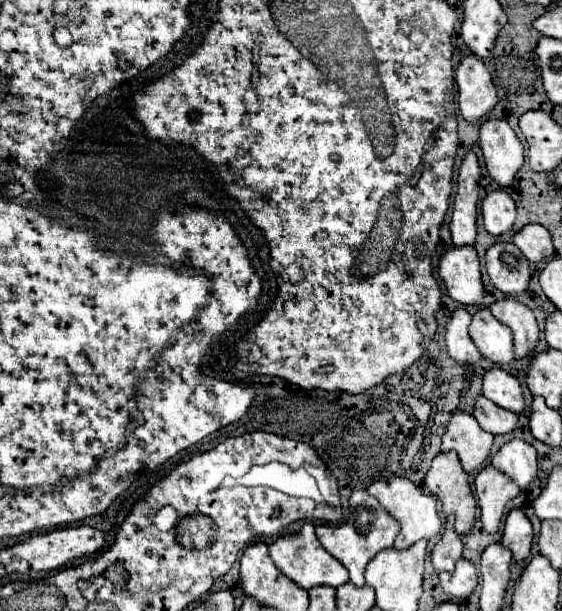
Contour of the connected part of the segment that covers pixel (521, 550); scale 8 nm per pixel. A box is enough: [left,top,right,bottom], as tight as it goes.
[502,508,534,560]

